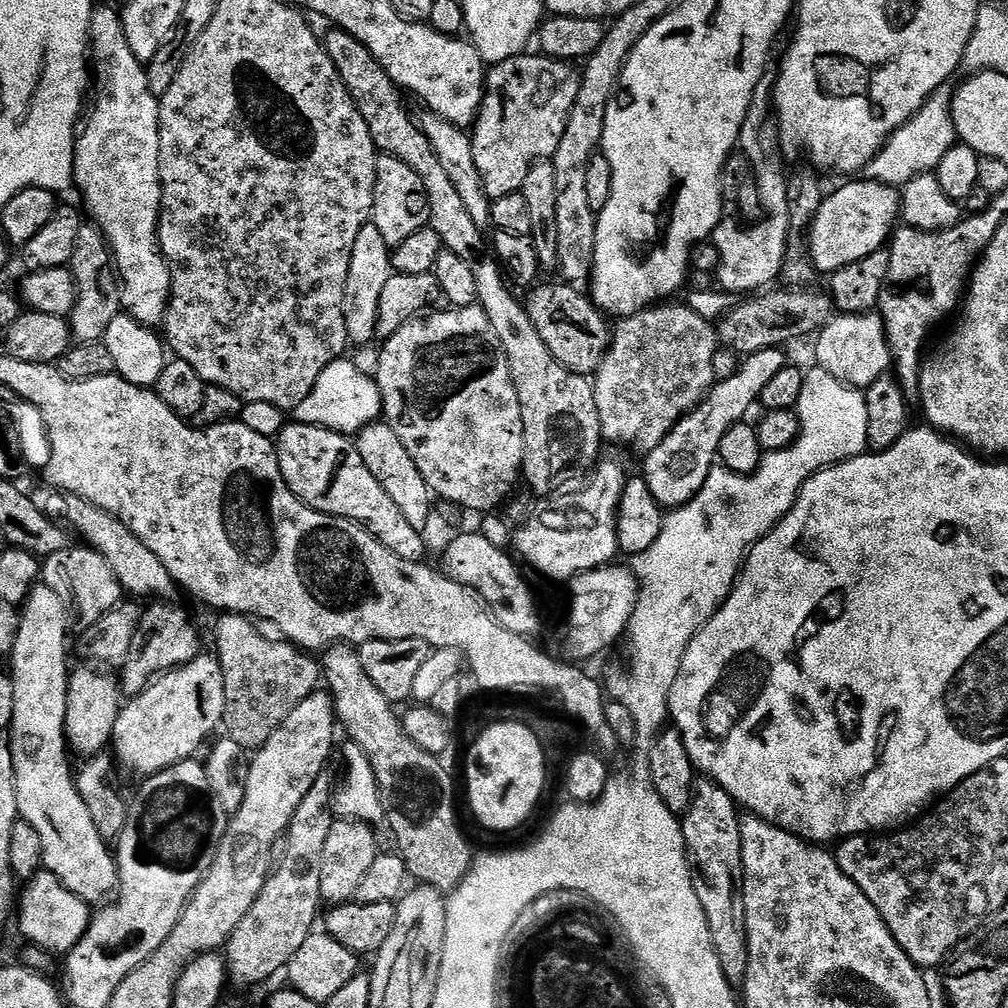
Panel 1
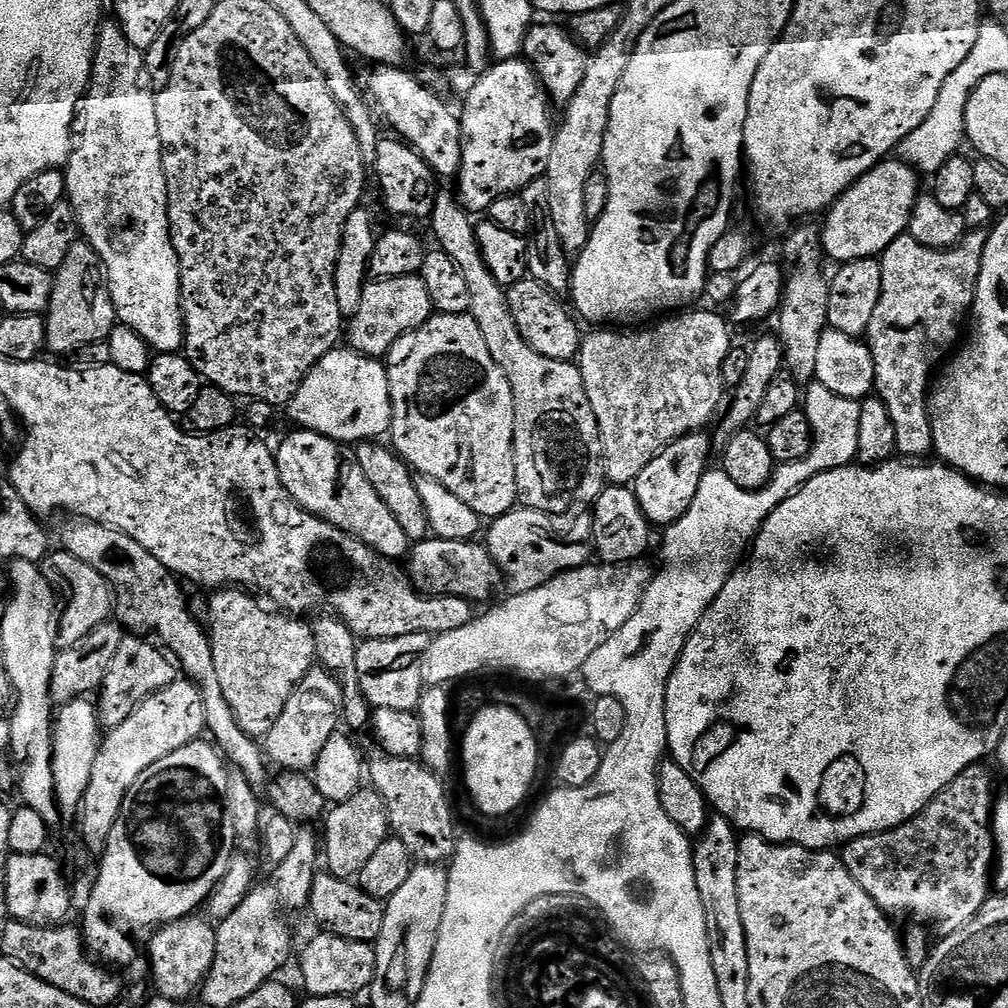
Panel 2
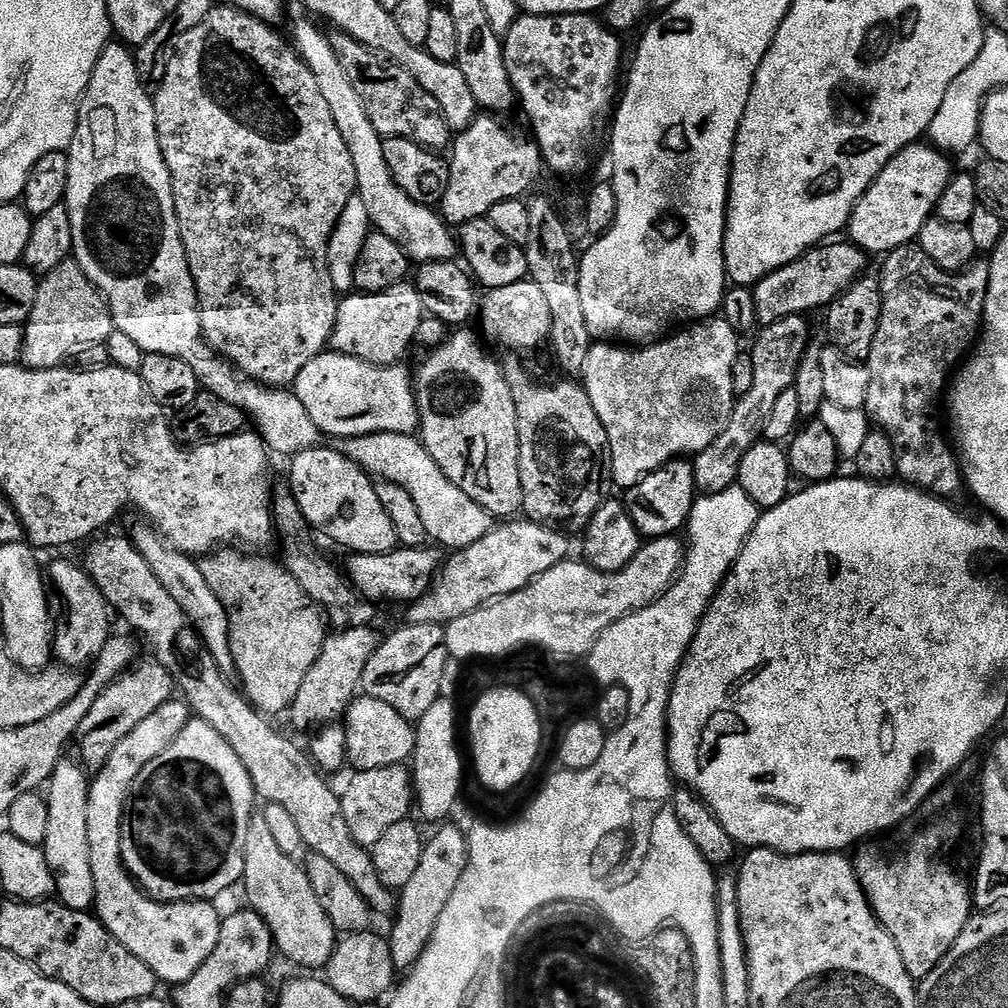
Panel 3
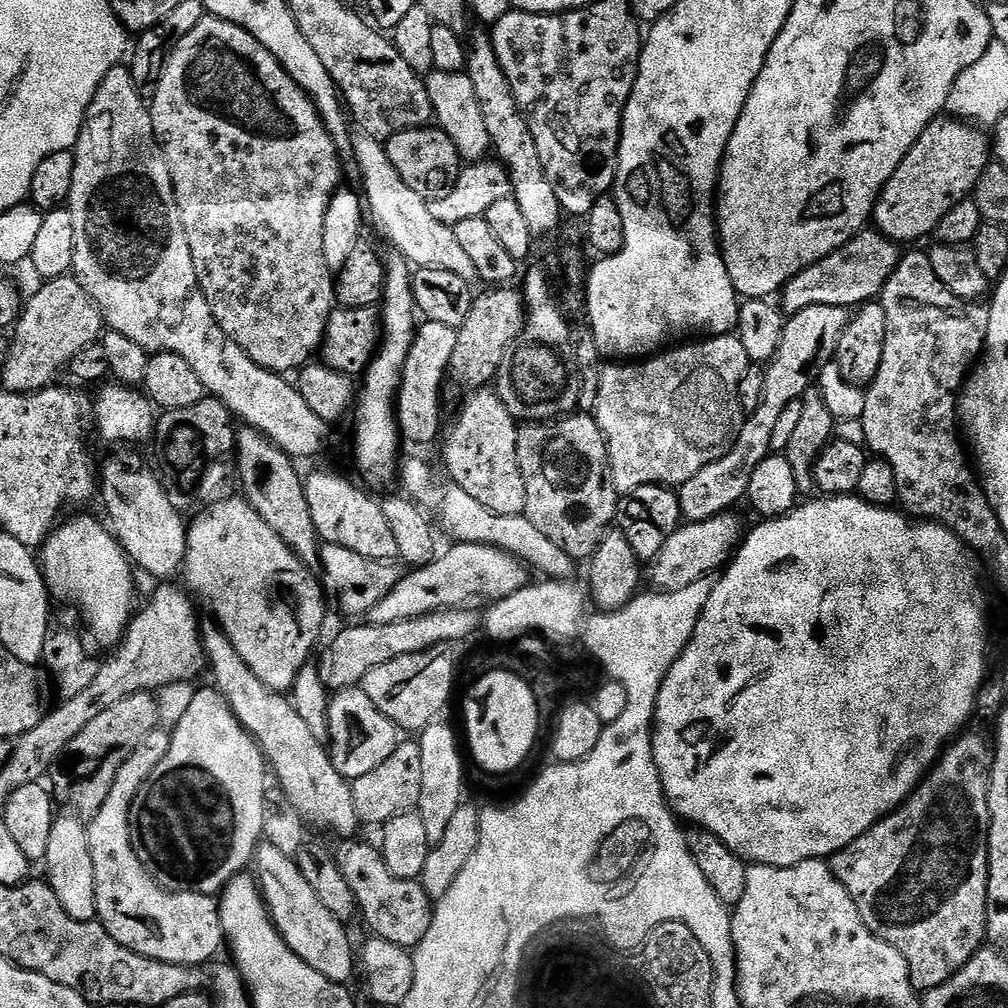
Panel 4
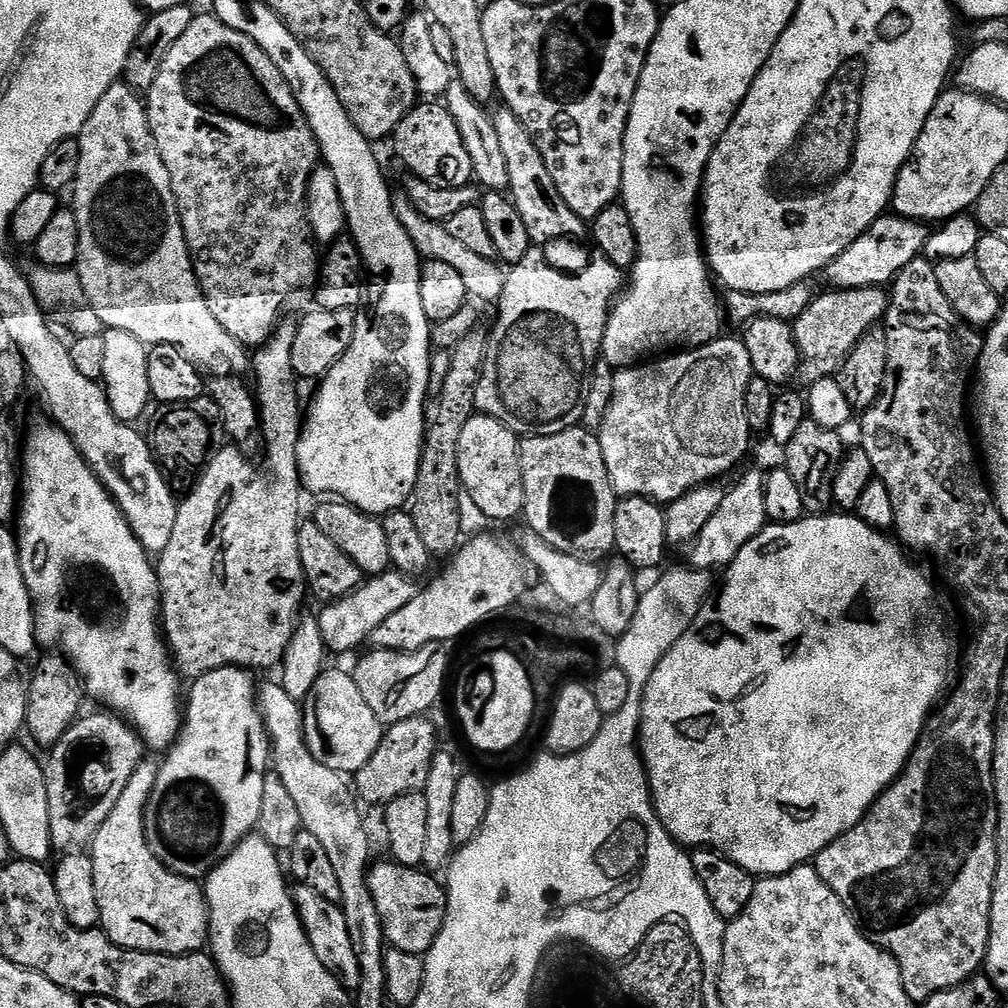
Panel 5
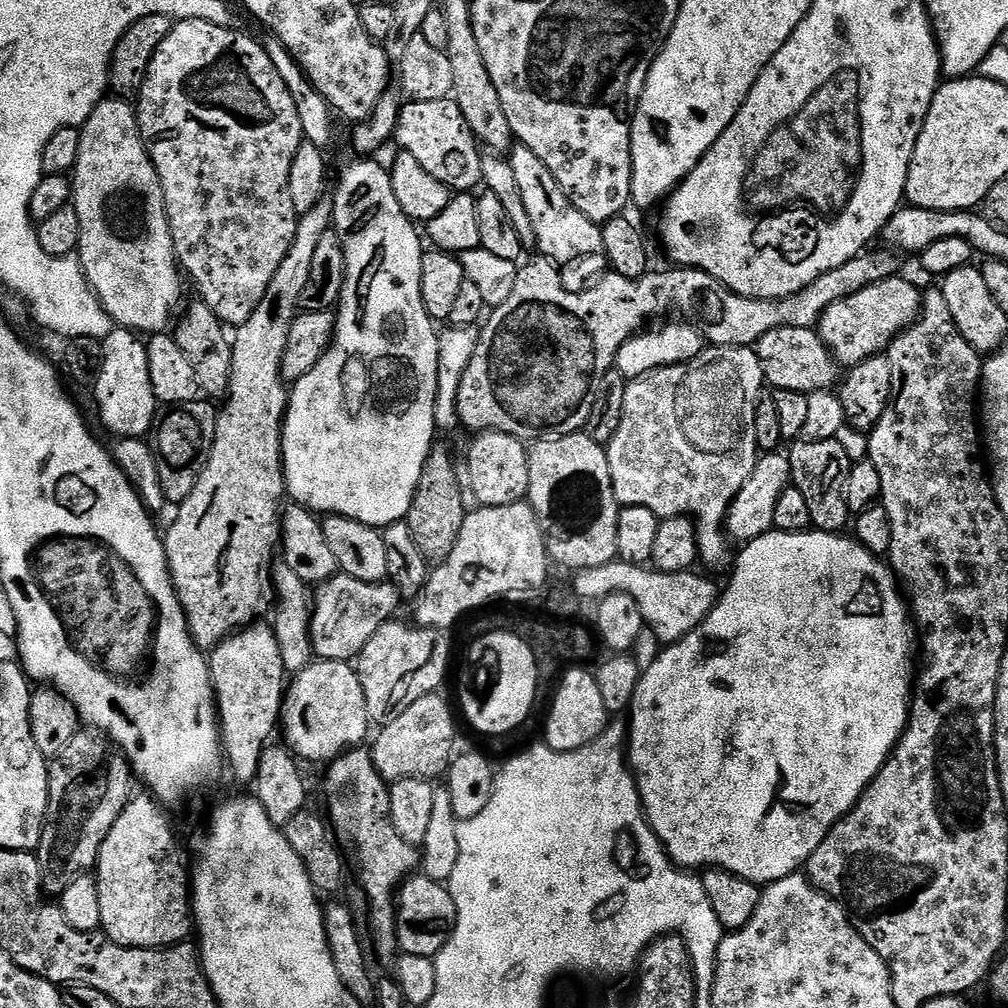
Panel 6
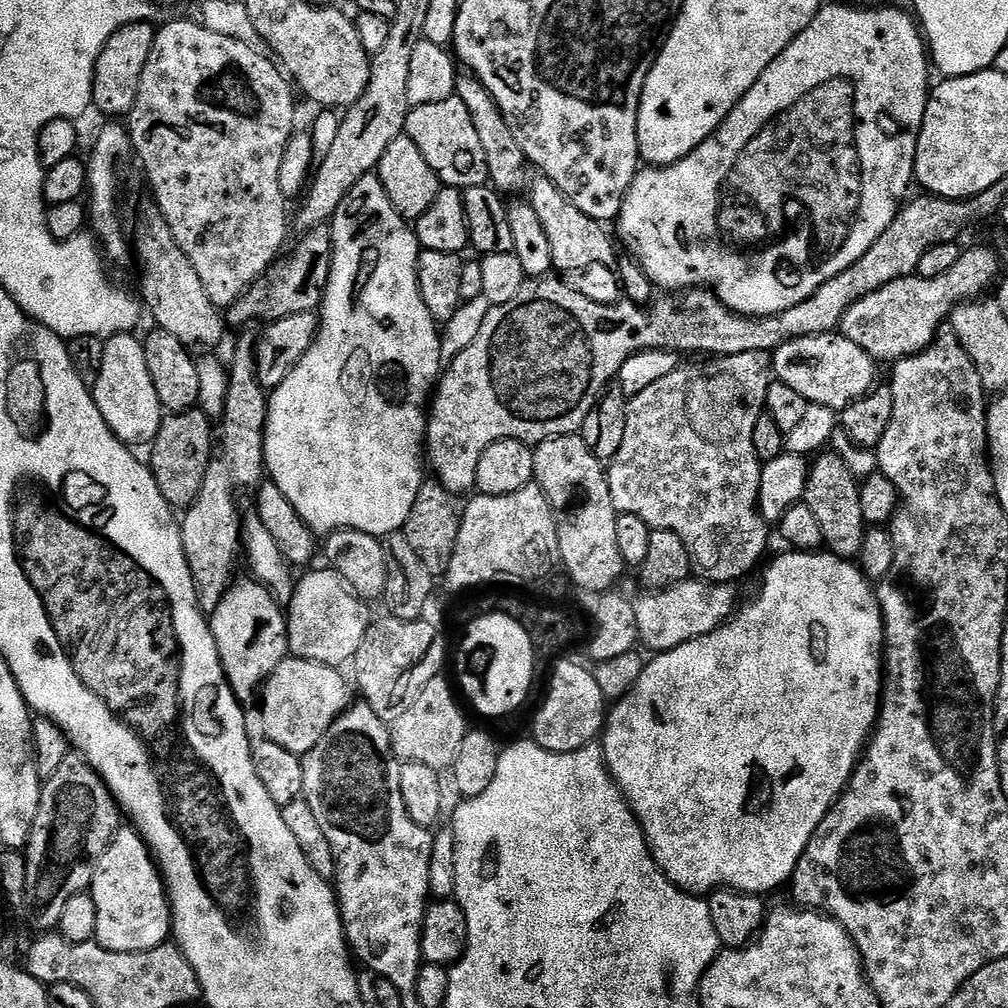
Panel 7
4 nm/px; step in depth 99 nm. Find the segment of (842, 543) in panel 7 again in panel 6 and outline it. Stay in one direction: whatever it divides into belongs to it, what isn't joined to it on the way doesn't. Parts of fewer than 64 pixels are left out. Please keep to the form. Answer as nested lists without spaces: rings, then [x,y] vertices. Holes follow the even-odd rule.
[[[799,439],[787,449],[786,455],[790,462],[790,474],[792,475],[791,487],[802,490],[802,495],[806,498],[806,507],[810,509],[812,528],[822,532],[843,533],[844,528],[849,527],[850,513],[846,506],[846,478],[850,474],[853,460],[846,454],[846,450],[835,440],[806,440]]]

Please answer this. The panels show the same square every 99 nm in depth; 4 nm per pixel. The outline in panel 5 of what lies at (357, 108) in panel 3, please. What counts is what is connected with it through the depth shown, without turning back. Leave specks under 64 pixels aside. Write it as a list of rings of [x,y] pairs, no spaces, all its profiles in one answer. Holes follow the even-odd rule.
[[[403,194],[397,195],[394,203],[396,213],[406,230],[406,234],[410,234],[417,252],[425,261],[446,262],[446,266],[452,267],[462,278],[462,282],[466,282],[466,290],[473,301],[481,302],[480,300],[485,300],[486,303],[492,305],[499,301],[504,289],[506,272],[496,260],[487,260],[478,254],[473,254],[466,245],[459,243],[451,236],[450,230],[446,230],[441,221],[431,220],[422,214],[418,214],[418,210],[414,210],[414,206],[408,201],[407,196]]]

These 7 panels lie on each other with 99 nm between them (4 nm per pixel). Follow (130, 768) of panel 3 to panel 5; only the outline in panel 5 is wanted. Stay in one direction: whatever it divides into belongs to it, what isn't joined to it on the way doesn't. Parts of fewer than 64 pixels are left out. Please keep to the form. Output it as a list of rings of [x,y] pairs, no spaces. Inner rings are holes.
[[[145,759],[130,774],[122,798],[110,810],[110,818],[102,822],[102,830],[92,839],[90,855],[94,866],[94,894],[98,894],[99,927],[118,946],[186,956],[201,951],[209,943],[208,901],[197,881],[170,871],[146,842],[144,811],[160,764]]]

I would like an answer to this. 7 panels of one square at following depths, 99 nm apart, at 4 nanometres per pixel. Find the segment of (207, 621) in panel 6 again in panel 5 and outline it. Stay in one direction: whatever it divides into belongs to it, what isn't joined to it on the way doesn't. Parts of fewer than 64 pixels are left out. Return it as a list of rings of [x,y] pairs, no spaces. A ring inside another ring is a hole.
[[[286,324],[271,340],[255,349],[250,360],[251,375],[256,375],[254,397],[259,407],[259,431],[263,446],[268,447],[268,473],[259,472],[239,447],[221,448],[191,492],[179,501],[170,542],[166,550],[159,552],[154,564],[160,583],[162,634],[165,643],[170,645],[177,673],[186,678],[229,666],[275,669],[283,663],[302,619],[300,607],[306,597],[306,585],[302,558],[298,554],[302,481],[296,457],[302,431],[302,408],[300,412],[300,396],[296,393],[298,377],[292,357],[296,324]]]

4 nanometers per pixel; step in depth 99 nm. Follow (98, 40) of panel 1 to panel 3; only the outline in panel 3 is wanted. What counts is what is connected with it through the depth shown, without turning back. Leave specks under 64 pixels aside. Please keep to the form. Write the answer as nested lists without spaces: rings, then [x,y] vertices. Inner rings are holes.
[[[110,42],[102,50],[102,54],[94,66],[94,74],[90,74],[90,82],[86,86],[83,98],[80,99],[80,114],[76,117],[76,137],[72,140],[72,147],[68,149],[67,153],[68,161],[70,162],[70,178],[68,179],[66,203],[68,213],[70,214],[70,226],[72,227],[74,259],[82,266],[86,278],[90,278],[90,282],[98,289],[101,296],[108,301],[108,308],[112,311],[112,323],[115,331],[119,335],[121,332],[126,339],[133,340],[141,348],[141,353],[170,354],[174,358],[182,358],[182,362],[186,362],[190,366],[190,370],[194,370],[194,374],[200,380],[200,387],[203,391],[222,398],[222,402],[236,405],[251,423],[252,420],[256,423],[254,425],[255,431],[258,433],[260,439],[264,441],[269,453],[276,455],[277,452],[280,456],[293,458],[302,451],[317,447],[322,440],[321,430],[318,426],[314,426],[310,414],[306,414],[302,402],[298,402],[295,391],[283,390],[281,388],[265,388],[264,385],[258,384],[254,380],[242,378],[240,373],[231,364],[217,356],[204,340],[204,331],[200,325],[200,303],[196,297],[196,287],[192,281],[188,259],[184,253],[184,243],[180,237],[180,227],[178,226],[176,207],[174,206],[170,170],[162,158],[162,146],[158,142],[156,105],[153,97],[150,95],[149,89],[146,87],[144,81],[140,79],[135,55],[123,43]]]

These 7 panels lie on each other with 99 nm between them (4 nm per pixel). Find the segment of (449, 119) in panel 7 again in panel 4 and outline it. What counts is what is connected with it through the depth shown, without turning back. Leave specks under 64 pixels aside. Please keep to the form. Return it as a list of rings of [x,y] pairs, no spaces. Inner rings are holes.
[[[425,126],[395,132],[386,141],[386,147],[390,162],[394,162],[394,170],[402,174],[402,182],[406,182],[406,186],[410,186],[410,190],[414,190],[414,194],[418,194],[423,200],[431,202],[446,198],[446,194],[454,190],[460,177],[462,161],[454,142],[440,127]]]

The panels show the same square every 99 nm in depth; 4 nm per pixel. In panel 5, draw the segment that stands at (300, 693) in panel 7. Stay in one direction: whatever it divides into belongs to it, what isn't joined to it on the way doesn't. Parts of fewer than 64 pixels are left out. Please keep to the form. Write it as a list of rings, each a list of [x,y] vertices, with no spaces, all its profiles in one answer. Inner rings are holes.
[[[324,670],[313,686],[310,695],[312,705],[304,708],[304,737],[310,746],[310,752],[322,766],[341,774],[355,774],[374,758],[374,750],[382,742],[386,731],[385,725],[366,706],[362,690],[358,690],[355,675],[344,672]]]

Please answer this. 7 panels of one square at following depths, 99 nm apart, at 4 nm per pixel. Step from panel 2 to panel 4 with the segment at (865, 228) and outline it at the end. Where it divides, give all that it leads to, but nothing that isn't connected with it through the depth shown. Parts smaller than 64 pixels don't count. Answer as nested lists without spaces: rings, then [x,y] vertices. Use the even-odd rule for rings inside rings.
[[[959,118],[944,119],[932,121],[898,170],[894,170],[876,201],[875,227],[891,240],[905,242],[931,237],[938,222],[942,222],[958,202],[973,195],[978,178],[982,178],[990,163],[990,140],[980,133],[983,131],[979,127]]]

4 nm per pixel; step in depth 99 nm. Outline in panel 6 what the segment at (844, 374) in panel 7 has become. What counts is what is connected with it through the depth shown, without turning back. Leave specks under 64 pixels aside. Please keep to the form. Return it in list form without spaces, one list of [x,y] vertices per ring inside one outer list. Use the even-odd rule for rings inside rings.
[[[786,326],[782,330],[770,330],[754,346],[762,362],[765,381],[776,390],[795,392],[826,392],[837,383],[838,365],[832,351],[825,346],[816,328]]]

